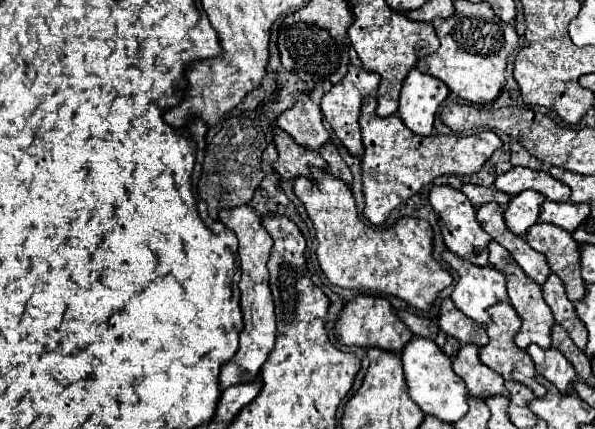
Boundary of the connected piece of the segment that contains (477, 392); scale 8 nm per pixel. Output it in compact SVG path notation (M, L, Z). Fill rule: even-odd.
M462 345L452 361L452 369L460 379L464 379L468 393L474 397L508 395L504 379L478 361L478 345Z

